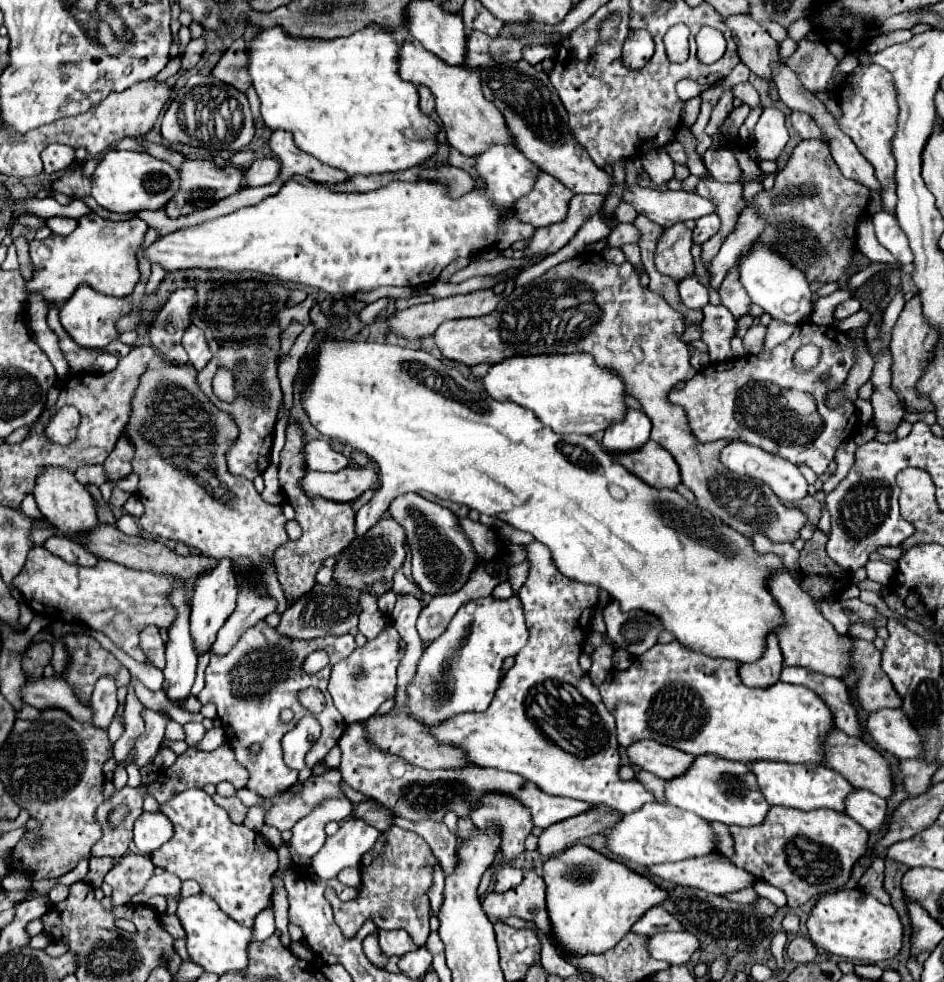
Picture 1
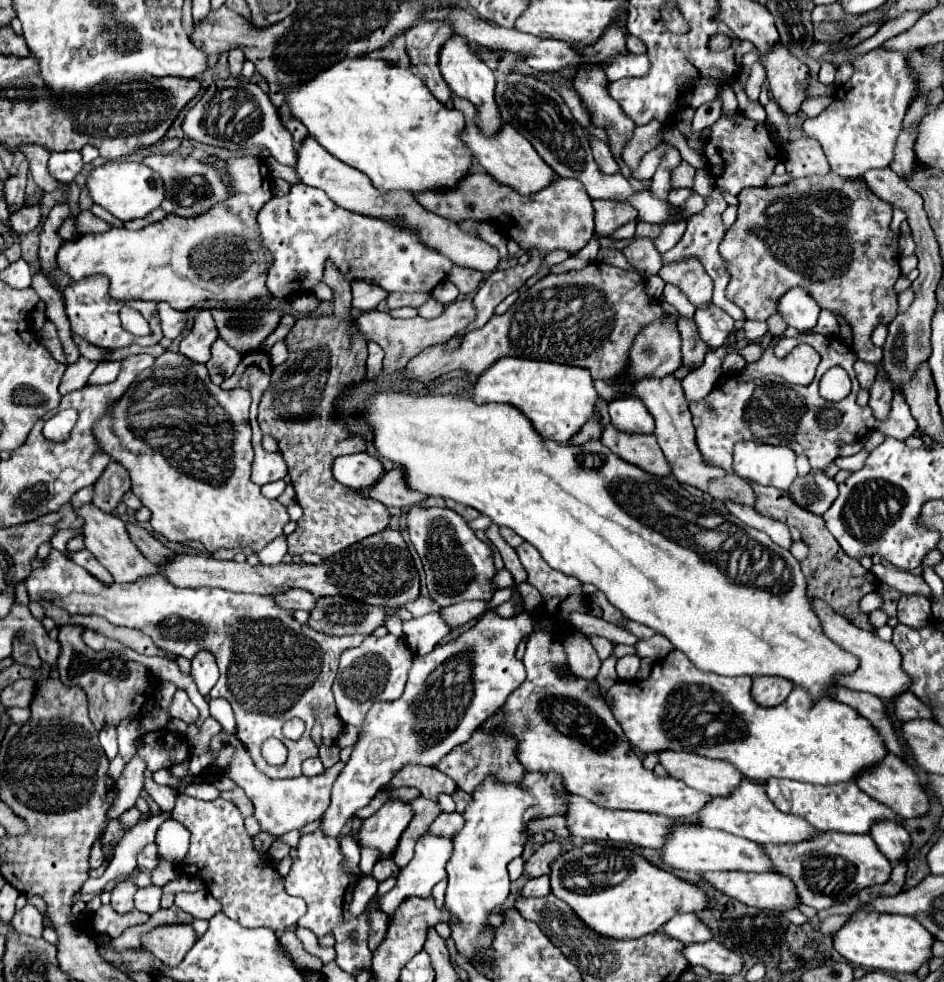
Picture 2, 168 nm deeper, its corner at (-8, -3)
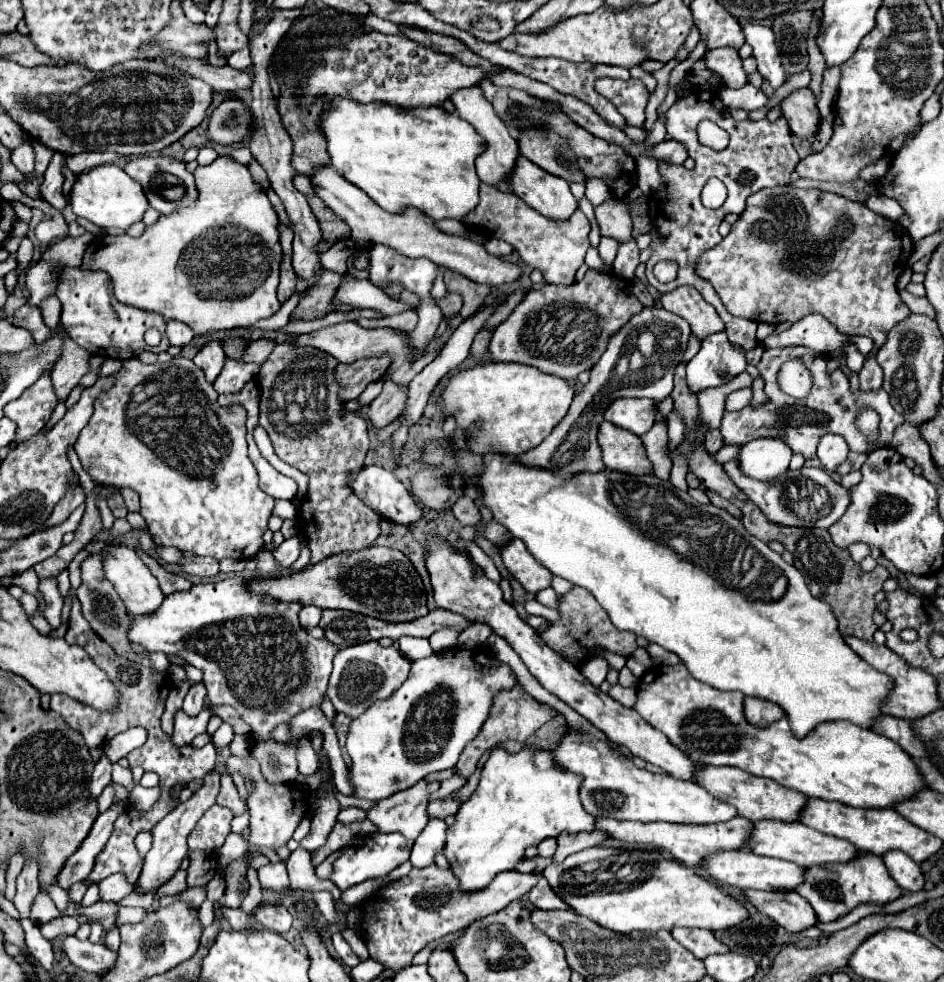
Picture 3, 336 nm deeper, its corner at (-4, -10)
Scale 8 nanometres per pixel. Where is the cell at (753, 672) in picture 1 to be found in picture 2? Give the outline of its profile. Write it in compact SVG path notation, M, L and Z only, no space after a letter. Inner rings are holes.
M756 676L752 682L752 700L764 708L772 708L782 704L792 692L792 684L784 678L776 676Z

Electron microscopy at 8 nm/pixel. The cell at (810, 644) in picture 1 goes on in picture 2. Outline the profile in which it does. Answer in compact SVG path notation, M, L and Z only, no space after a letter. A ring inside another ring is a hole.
M814 600L814 608L816 614L824 626L826 636L832 636L832 640L842 646L844 650L852 652L854 656L860 658L860 668L850 674L850 676L842 676L840 684L850 688L850 690L860 690L860 692L870 692L882 700L894 700L896 696L900 696L900 692L908 692L910 690L910 678L906 676L906 672L902 670L902 656L900 652L894 648L892 642L884 642L876 636L876 632L868 632L862 630L858 626L854 626L848 618L836 614L832 608L828 608L828 604L824 604L822 600Z

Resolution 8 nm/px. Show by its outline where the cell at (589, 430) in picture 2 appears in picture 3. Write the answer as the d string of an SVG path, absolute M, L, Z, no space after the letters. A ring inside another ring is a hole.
M644 307L638 315L632 317L608 343L606 353L600 357L596 367L590 371L590 381L584 385L584 391L576 395L576 399L570 405L568 417L532 451L526 451L518 459L524 465L532 467L548 467L554 469L560 475L572 475L576 471L592 469L602 471L602 449L598 443L598 427L602 423L602 413L608 409L608 405L614 399L620 397L648 397L654 401L662 401L672 393L672 377L674 367L682 361L686 351L686 341L690 335L688 323L664 309L656 307ZM640 331L652 331L656 337L656 351L648 359L648 363L642 363L640 369L632 369L630 357L636 353L636 337Z

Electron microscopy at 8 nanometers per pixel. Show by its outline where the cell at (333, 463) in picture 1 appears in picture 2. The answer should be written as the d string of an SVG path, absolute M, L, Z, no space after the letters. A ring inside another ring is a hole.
M362 452L336 458L332 472L340 484L354 490L364 490L372 488L376 480L380 480L380 476L384 474L384 466L376 456Z

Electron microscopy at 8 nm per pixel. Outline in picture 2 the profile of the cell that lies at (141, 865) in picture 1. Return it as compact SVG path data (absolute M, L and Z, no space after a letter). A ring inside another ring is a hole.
M120 882L114 886L112 894L112 902L110 906L118 912L118 914L126 914L130 910L134 910L134 894L136 894L136 886L132 882Z

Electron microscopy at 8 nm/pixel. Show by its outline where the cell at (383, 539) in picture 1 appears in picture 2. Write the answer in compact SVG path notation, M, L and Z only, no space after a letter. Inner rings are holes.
M382 530L362 542L352 544L350 548L338 552L332 558L324 558L322 564L238 564L234 560L224 562L216 558L206 558L200 554L178 554L168 564L160 566L160 574L172 580L180 588L224 588L230 592L248 592L248 594L284 594L292 588L308 590L310 594L322 596L348 596L372 606L398 608L408 602L414 602L420 596L420 576L414 566L414 560L408 552L408 546L400 532Z

